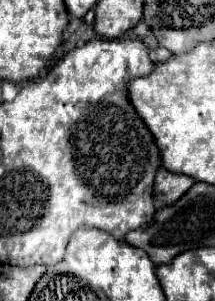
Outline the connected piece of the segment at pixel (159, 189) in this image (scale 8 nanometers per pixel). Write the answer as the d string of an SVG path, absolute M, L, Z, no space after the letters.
M160 167L156 171L152 195L154 195L154 199L158 199L162 203L172 205L172 203L176 203L192 187L192 183L194 183L192 177L178 175L178 173L170 173L164 167Z

